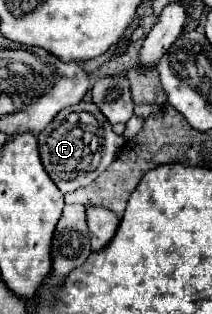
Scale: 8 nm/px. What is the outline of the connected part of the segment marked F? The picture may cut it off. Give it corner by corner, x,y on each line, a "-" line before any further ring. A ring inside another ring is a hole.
77,103
55,115
55,119
39,133
39,155
51,181
63,191
71,193
77,187
93,183
119,155
125,145
123,137
115,135
107,117
95,107
95,103

